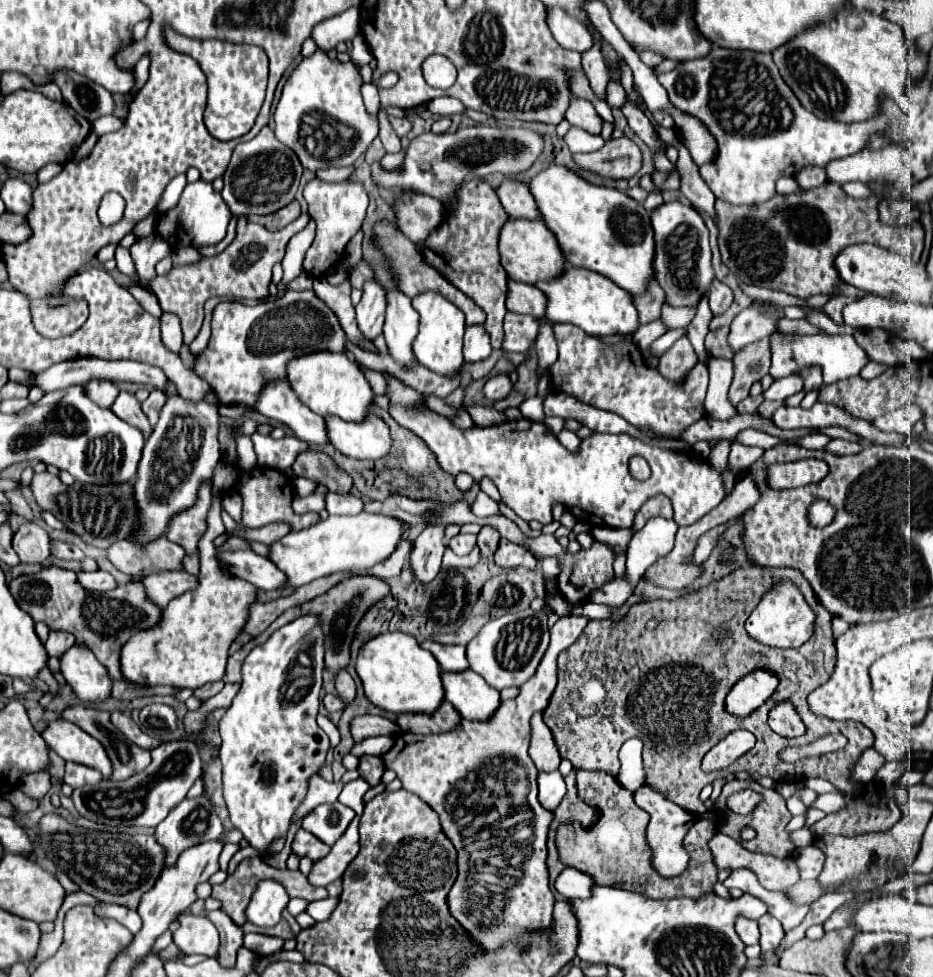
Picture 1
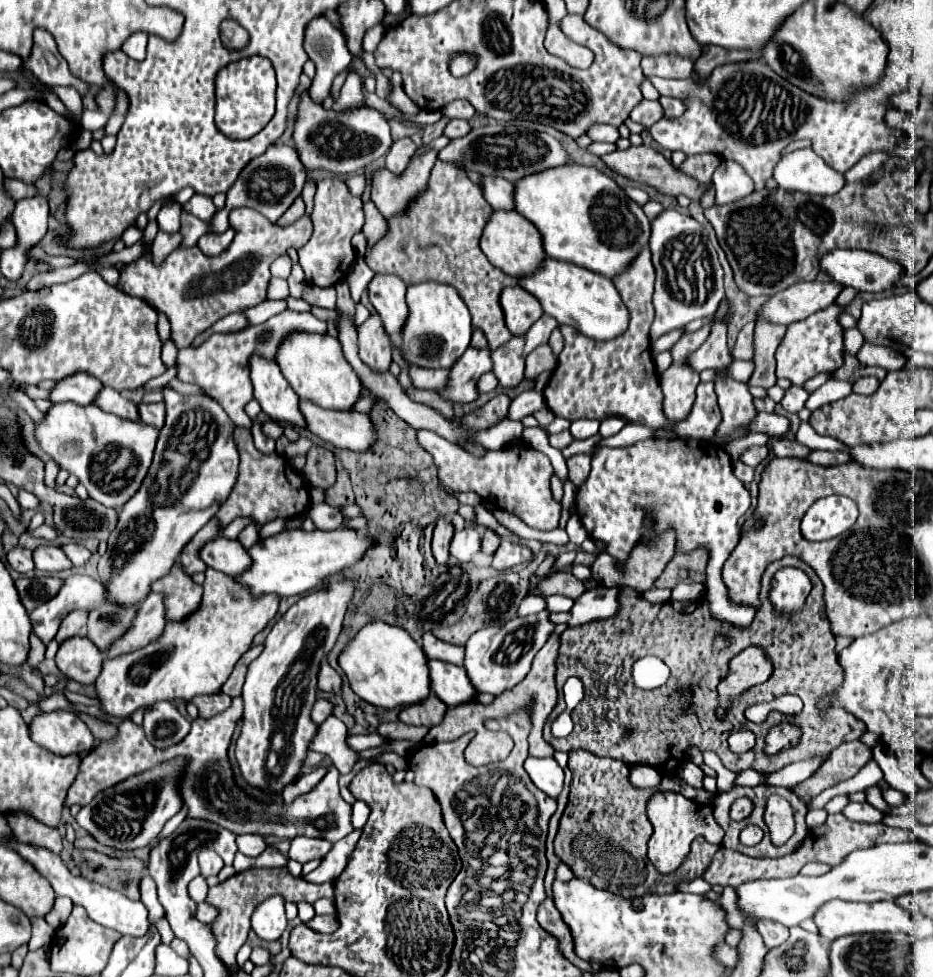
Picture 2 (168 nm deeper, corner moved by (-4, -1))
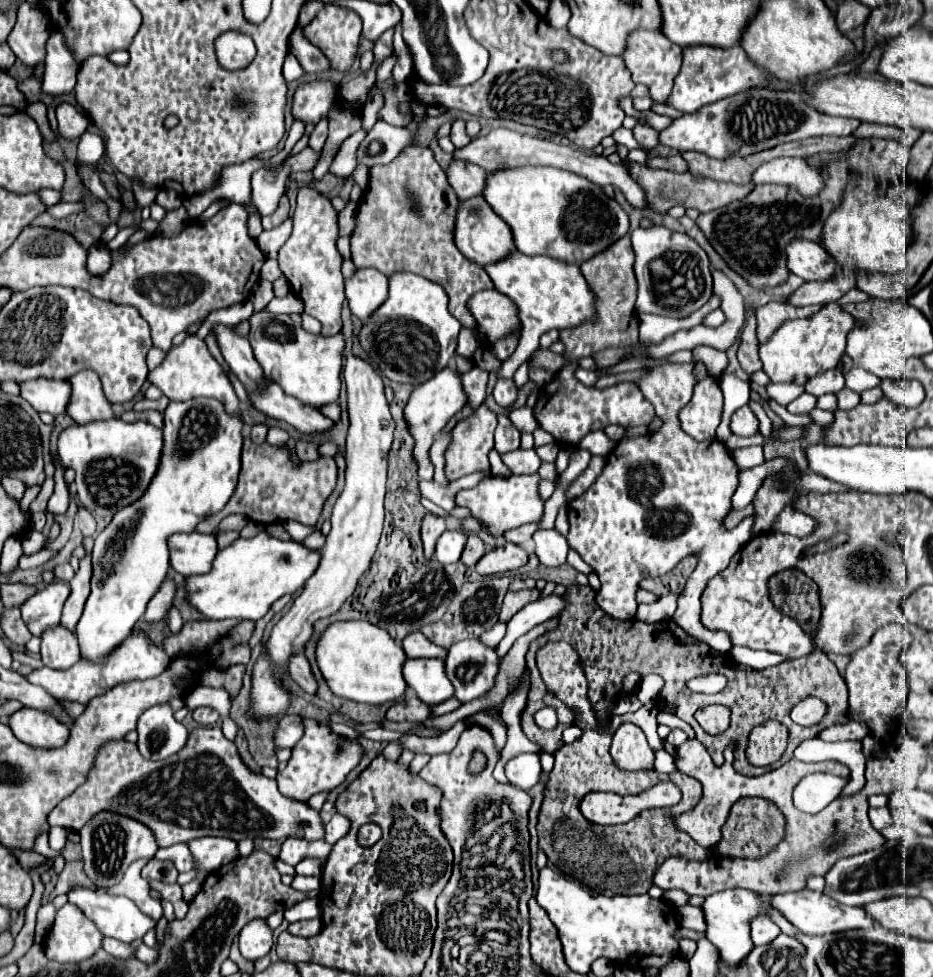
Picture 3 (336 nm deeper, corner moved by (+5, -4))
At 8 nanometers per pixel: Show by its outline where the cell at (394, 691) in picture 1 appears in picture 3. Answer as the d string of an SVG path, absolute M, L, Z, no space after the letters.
M334 622L316 642L316 662L328 688L340 696L364 704L384 704L398 700L404 690L402 664L406 656L400 644L396 644L384 630L370 622Z

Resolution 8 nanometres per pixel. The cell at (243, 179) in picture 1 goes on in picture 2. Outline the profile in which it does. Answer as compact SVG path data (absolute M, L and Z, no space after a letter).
M281 143L269 145L269 149L261 157L255 157L253 161L245 165L245 169L241 169L237 181L231 185L233 189L227 191L225 207L219 209L213 217L213 231L223 233L227 229L231 209L237 209L237 207L251 207L275 223L291 207L291 203L301 195L305 179L307 179L307 171L301 165L299 155L293 147L281 145Z

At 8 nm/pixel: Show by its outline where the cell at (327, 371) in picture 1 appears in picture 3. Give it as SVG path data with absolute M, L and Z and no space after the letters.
M268 310L254 312L248 318L248 342L254 350L256 362L262 366L262 372L268 380L276 380L290 396L304 400L304 404L312 404L320 408L324 404L336 402L340 394L340 370L342 370L342 352L344 338L342 334L334 336L314 336L304 332L300 324L294 324L290 316L278 314L274 316Z

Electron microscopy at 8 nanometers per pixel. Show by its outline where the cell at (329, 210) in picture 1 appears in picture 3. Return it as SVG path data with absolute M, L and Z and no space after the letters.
M302 188L298 192L292 224L292 234L278 252L278 266L288 278L292 292L304 302L304 312L322 322L324 336L332 336L342 326L340 308L344 302L344 278L340 272L342 256L336 250L338 214L334 212L330 200L324 198L320 192L312 188Z

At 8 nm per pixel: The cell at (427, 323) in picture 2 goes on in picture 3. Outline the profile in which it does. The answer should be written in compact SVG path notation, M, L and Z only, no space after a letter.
M396 272L388 278L388 298L376 308L358 332L358 342L370 362L392 382L422 384L446 368L456 352L460 322L448 312L446 292L426 278L410 272Z

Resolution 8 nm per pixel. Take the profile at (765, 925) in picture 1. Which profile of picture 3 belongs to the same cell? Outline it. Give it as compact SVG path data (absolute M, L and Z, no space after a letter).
M764 914L756 916L752 922L750 922L750 938L756 946L764 946L764 944L770 944L776 936L780 934L780 928Z

